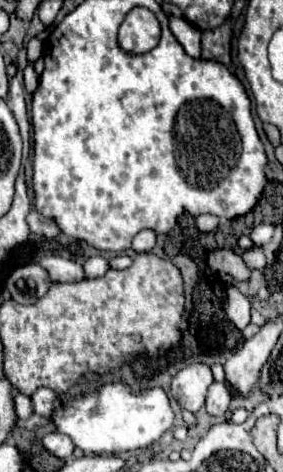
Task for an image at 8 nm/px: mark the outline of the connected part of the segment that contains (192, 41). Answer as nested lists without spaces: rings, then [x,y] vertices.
[[[169,16],[169,26],[171,26],[171,32],[177,36],[177,40],[183,44],[183,48],[187,48],[187,54],[199,58],[201,32],[193,24],[189,24],[185,18],[175,18],[175,16]]]

